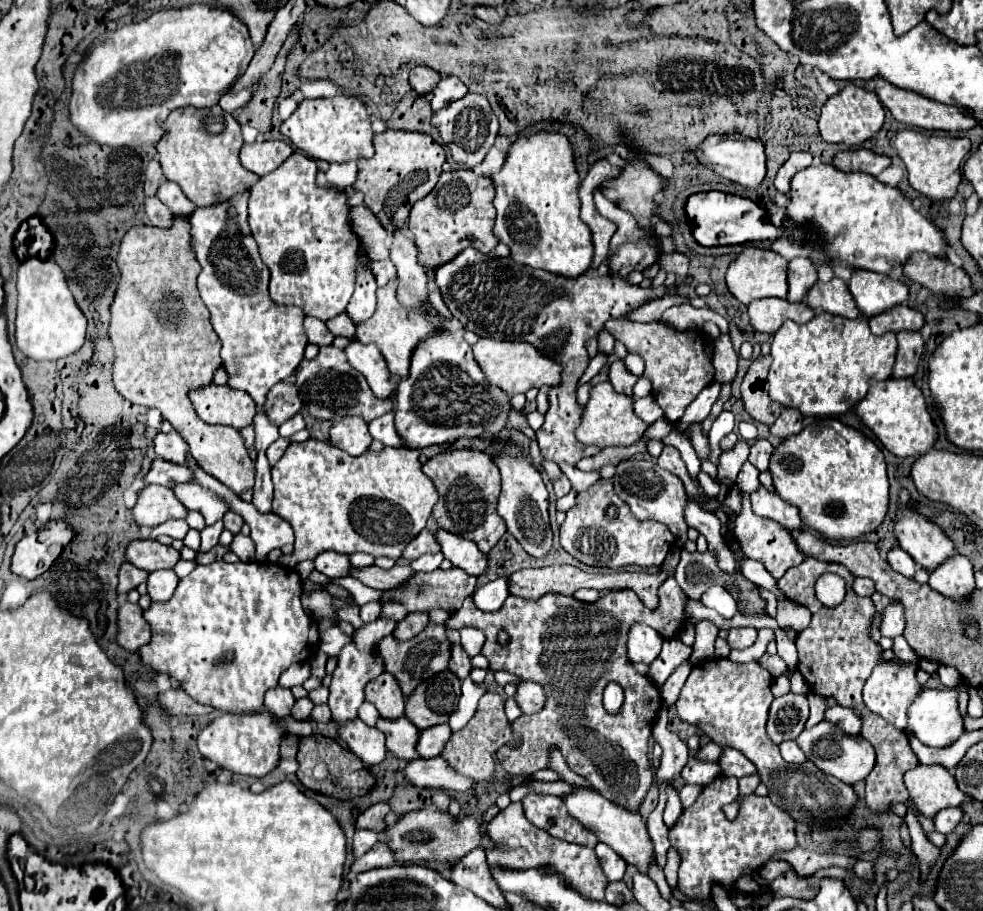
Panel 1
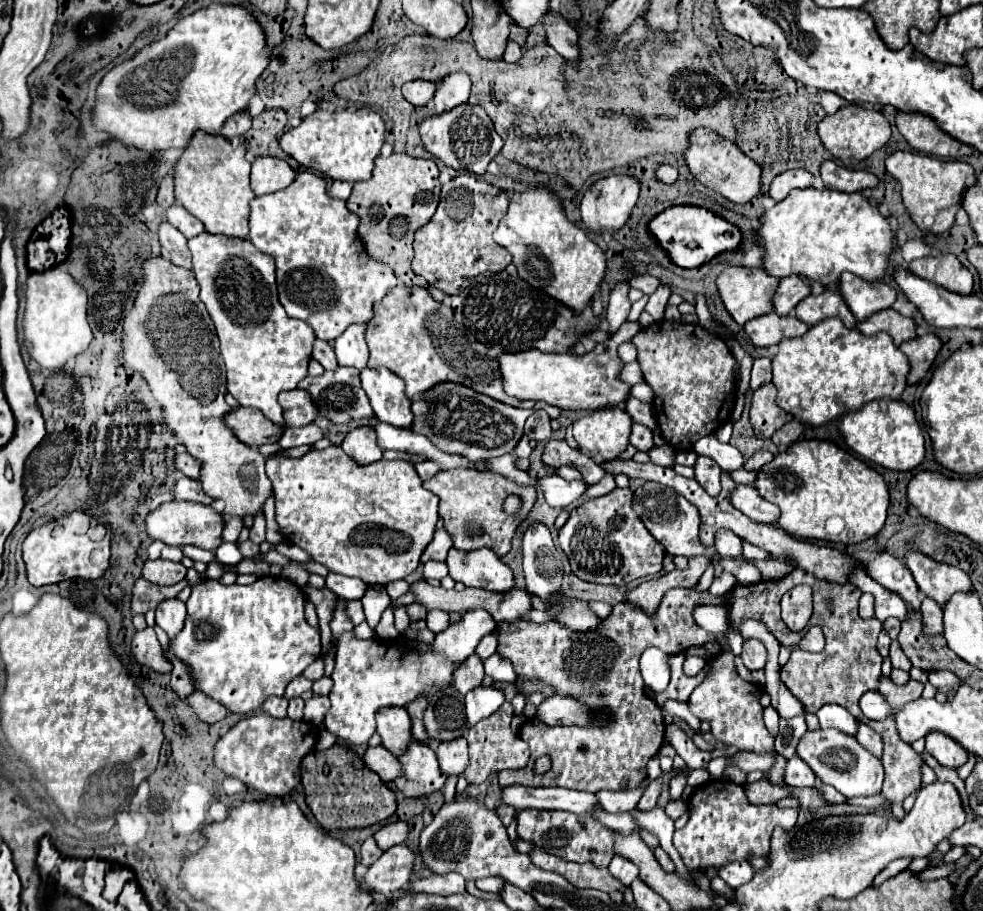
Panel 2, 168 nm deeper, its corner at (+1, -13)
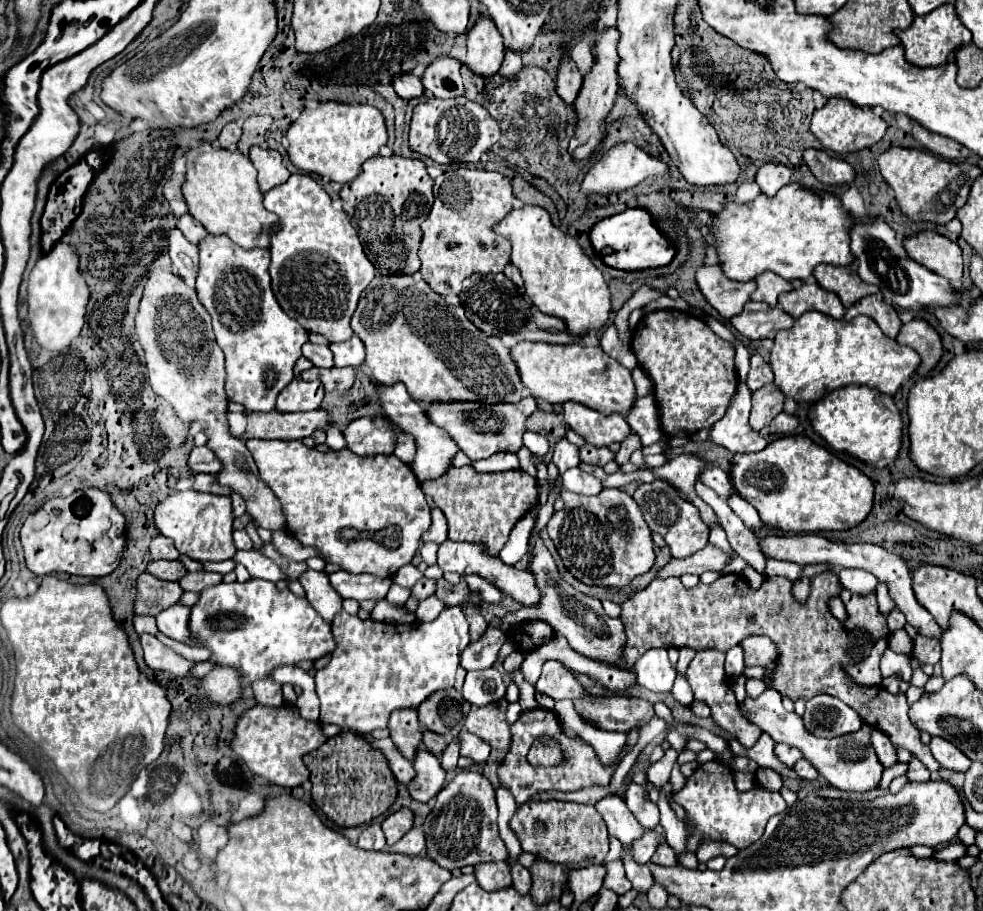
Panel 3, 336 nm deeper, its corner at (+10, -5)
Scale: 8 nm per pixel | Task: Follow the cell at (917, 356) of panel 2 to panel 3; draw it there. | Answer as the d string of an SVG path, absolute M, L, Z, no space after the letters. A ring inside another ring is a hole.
M912 319L910 323L904 323L900 333L898 333L898 337L896 337L896 341L900 345L912 347L920 355L922 363L920 363L920 367L916 371L920 377L928 375L934 369L934 365L940 361L940 357L942 357L940 335L924 319Z

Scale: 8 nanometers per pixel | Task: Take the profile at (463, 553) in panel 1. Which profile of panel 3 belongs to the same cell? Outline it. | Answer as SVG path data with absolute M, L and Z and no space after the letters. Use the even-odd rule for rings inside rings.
M446 539L440 549L438 549L438 565L444 573L452 571L452 573L458 573L458 575L478 575L486 581L490 581L494 587L498 587L502 593L514 597L516 601L520 601L522 605L534 605L538 603L538 589L536 589L536 583L534 583L534 577L530 571L520 571L516 567L510 567L506 565L500 557L492 557L486 549L484 543L456 543L456 541L450 541Z

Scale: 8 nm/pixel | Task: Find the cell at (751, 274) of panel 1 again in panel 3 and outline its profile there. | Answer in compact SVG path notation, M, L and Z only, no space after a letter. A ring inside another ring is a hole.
M720 265L714 267L700 267L696 273L696 283L708 303L724 317L730 319L734 315L740 315L744 305L750 301L750 295L756 291L756 281L736 283L728 279Z

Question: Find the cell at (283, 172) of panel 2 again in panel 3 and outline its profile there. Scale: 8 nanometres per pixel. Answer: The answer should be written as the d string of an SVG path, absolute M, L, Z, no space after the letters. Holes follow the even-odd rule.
M252 147L250 149L250 161L258 171L258 185L260 185L262 193L284 183L290 177L290 171L284 167L278 151Z

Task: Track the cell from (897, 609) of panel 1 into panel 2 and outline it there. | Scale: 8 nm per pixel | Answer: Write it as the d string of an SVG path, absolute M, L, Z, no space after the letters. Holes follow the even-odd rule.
M893 641L893 643L891 643L889 659L891 659L893 669L903 669L903 671L909 671L909 669L911 669L911 663L909 663L909 659L905 657L905 653L901 651L901 647L899 647L899 643L897 643L897 641Z

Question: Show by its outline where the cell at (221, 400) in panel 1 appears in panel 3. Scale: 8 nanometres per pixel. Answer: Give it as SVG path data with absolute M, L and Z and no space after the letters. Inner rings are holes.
M320 409L308 413L244 413L246 431L244 439L302 439L312 435L314 429L328 427L328 415Z

